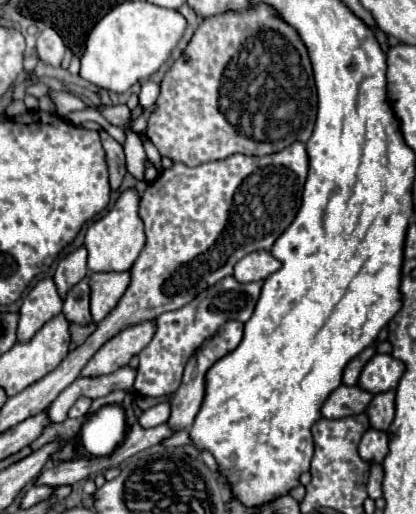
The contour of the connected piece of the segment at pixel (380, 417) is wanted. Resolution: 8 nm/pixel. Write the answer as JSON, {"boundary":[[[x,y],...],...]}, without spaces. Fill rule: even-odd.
{"boundary":[[[394,391],[374,395],[372,403],[366,409],[366,415],[370,419],[372,429],[386,431],[394,419]]]}

